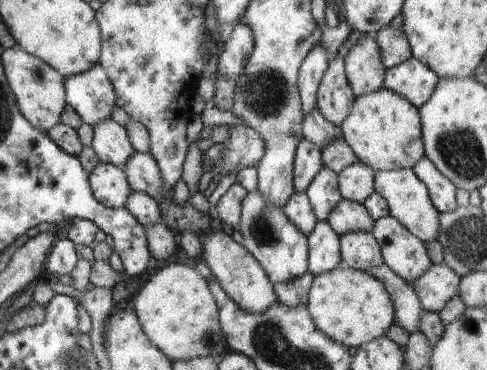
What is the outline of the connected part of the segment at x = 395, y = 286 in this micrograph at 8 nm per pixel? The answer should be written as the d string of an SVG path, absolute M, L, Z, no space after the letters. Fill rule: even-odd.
M384 263L378 267L371 267L367 272L384 285L388 295L392 298L395 324L403 327L410 334L418 332L418 321L424 310L413 287L408 285L402 277L398 277Z

